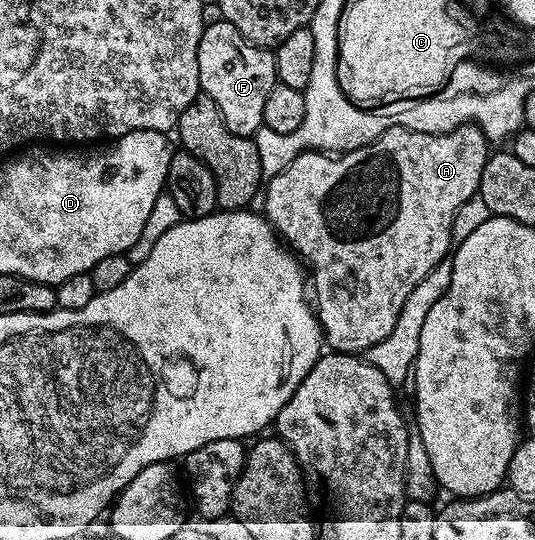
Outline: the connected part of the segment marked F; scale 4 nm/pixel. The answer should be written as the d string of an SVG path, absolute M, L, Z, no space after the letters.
M216 18L200 35L198 78L201 93L214 98L214 106L218 106L222 122L226 122L230 134L255 137L264 128L262 109L270 90L278 83L276 58L269 49L249 42L229 20Z

